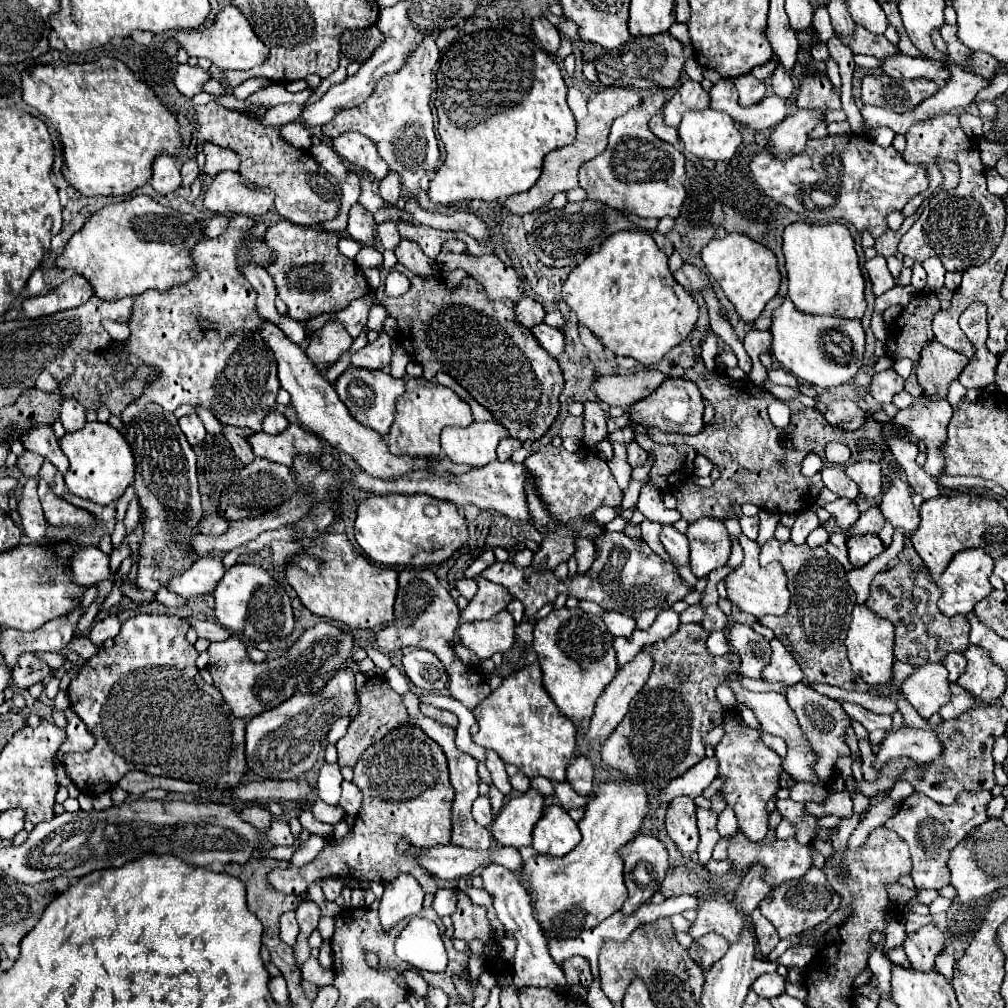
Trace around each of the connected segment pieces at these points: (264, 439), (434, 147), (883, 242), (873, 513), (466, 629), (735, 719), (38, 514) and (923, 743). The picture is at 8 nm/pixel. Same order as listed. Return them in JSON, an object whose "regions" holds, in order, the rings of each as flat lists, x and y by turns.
{"regions":[[[290,424,280,434,266,434,258,432,248,436,248,444,252,446,254,454,284,466,292,464,292,456,298,452,306,452,312,456,320,456,322,442,318,436,304,430,300,424]],[[424,36,424,40,418,42,416,50,408,56,406,64,390,74,378,80,374,92,356,108,342,110,322,126,322,134,328,138,336,138,342,132,354,130,370,140,374,140,378,154,386,160,392,172,398,172,402,176,402,184,410,194,416,194,420,190,420,178,428,170,438,170,440,150,438,140,434,134,434,118,430,110,430,96,436,88,436,68,440,62,440,50,432,36]],[[929,199,923,202,916,211,916,214,912,214,910,218,906,218,906,220,904,220,904,224,902,224,898,230,886,230,886,232,876,240,876,246,874,246,874,248,876,248,876,252,878,252,878,254,882,254,884,258,888,258,888,256,894,256,894,254,898,252,896,248,898,248,900,238,906,234,906,230,908,230,908,228,914,224,914,220,920,216,922,210,924,210,924,206,928,205,928,200]],[[870,508,866,512,860,514,858,522,854,522,854,526,850,528,850,536,856,536,856,534,878,534,884,526,884,516,878,508]],[[502,610,488,620,466,622,458,626,458,640,478,658,492,658,496,652,506,652,514,644,514,620]],[[726,714,722,726,724,726,724,738,716,746,714,756,720,762,718,774,726,778,726,782,722,786,724,800,726,800,726,806,734,808,740,832,748,840,760,842,768,834,770,814,766,810,766,802,770,798,774,798,774,794,780,788,780,764,782,764,782,760,774,750,764,746,764,742,760,740,760,734,756,730,750,730,742,722,740,714]],[[28,478,28,482,22,488,22,498,18,502,22,530,32,540,32,544,40,544,46,536,46,520,42,514,42,506,40,506,36,488,38,488,38,478]],[[904,726,896,732,890,732,884,738,876,754,874,768,880,770,890,758,898,758,898,756,908,756,918,762,932,762,940,758,942,752,944,752,942,740,934,730]]]}

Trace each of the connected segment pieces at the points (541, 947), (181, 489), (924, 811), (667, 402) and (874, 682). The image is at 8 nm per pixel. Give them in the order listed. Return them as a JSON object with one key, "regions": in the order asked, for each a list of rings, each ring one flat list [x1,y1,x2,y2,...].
{"regions":[[[488,864,482,870,482,880,484,880,484,890,492,896,494,900,494,910,498,914,498,920,504,926,504,932,514,936,518,942,516,956,514,956,514,986,534,986,534,988,550,988,554,992,566,990,566,978,562,972,562,966,556,964,550,956,546,938,542,936,542,928,538,920,534,918,534,910,530,906,530,896,526,888,518,882,516,874,500,864]],[[154,402,146,404,144,410,126,424,126,442,134,452,134,486,146,514,136,586,140,590,158,592,174,572,182,572,194,564,190,558,190,536,196,534,198,520,202,518,196,454,186,436,180,432,178,418]],[[982,790,974,794,964,792,954,804,942,806,932,798,928,798,926,794,914,792,900,804,898,812,884,826,894,830,908,844,912,856,912,880,918,890,922,888,940,890,950,884,950,870,948,870,950,852,954,850,956,844,960,844,970,834,970,830,974,830,976,826,988,820,986,806,990,800,992,800,990,790]],[[666,378,662,386,658,386,648,398,640,400,636,406,630,408,632,426,646,426,646,428,660,428,662,432,674,434,698,434,704,428,704,402,694,382,682,378]],[[856,604,852,610,852,622,848,628,848,636,846,636,846,648,848,648,848,660,852,664,852,672,856,676,860,676,868,686,890,686,896,692,900,692,900,688,894,684,894,672,892,672,892,664,894,664,894,626,876,616,872,610,868,610,866,606]]]}

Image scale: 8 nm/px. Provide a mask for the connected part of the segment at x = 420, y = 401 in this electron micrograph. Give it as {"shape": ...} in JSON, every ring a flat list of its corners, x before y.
{"shape":[[408,378,406,392,398,398,392,428,386,436,392,454,410,456,438,456,440,454,440,432,446,426,468,426,474,422,470,406,458,398,456,392,438,384,436,380]]}

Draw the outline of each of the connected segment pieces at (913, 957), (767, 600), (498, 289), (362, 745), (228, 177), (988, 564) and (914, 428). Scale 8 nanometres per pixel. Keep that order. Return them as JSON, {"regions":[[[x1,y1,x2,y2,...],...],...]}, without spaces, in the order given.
{"regions":[[[928,924,914,934,908,934,904,942,904,952,912,966,920,972,932,972,936,956,946,948,946,938,936,924]],[[744,534,738,536,738,542,744,550,744,560,738,568,734,568,726,578,726,590,728,590,728,600,732,604,736,604,742,612,748,612,752,616,764,616,764,614,774,614,780,616,788,610,790,606,790,592,786,588,786,576,784,570,778,562,772,562,768,566,760,566,758,564,758,554,760,554,760,546,754,540,748,540]],[[440,252,438,258,436,258,436,264,444,272,452,272,456,268,466,270,470,276,474,276,486,288,490,300,508,298,512,302,518,302,524,296,522,282,516,276,514,268,506,266,494,254,472,256,472,254]],[[370,676,370,678,366,680,366,684,358,688,358,696,360,696,360,712,358,712,358,716,350,722,346,736,336,742,336,748,338,748,338,766,340,766,340,768,344,768,344,766,354,768,356,762,358,762,358,758,364,754,364,750,366,750,368,746,372,746,374,742,382,740,388,732,392,732,392,730,396,730,396,728,400,728,400,726,404,726,404,724,418,726,418,724,414,722,414,718,408,714,402,696,396,694,396,692,390,688,390,684,388,684,388,680,386,680,384,676]],[[220,172,204,192,204,206,214,214,262,216,274,206,274,192,242,182,238,172]],[[976,548,976,550,962,550,960,554,956,554,952,558,952,562,948,564,948,568,944,570,944,574,940,576,940,580,936,580,940,584,940,590,942,590,942,596,938,600,938,608,946,616,972,612,974,606,992,592,992,584,988,580,992,576,992,568,994,568,994,558,990,558,980,548]],[[920,394,914,398,914,404,906,410,900,410,894,416,902,428,908,428,916,438,926,442,926,462,924,470,934,478,944,470,944,458,940,454,940,444,946,440,946,424,950,422,952,406,946,398,930,398]]]}

